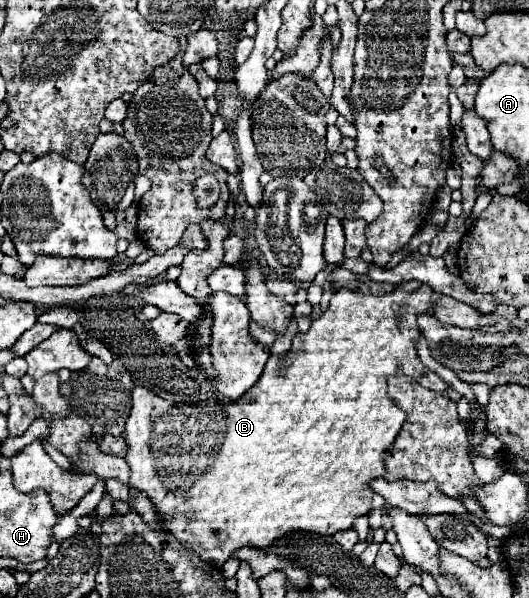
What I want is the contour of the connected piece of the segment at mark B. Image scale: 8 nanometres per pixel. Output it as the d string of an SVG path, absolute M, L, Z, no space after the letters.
M406 281L400 283L394 293L388 293L384 297L376 295L364 295L364 293L352 293L350 289L340 289L332 295L330 307L312 321L312 327L308 333L298 333L292 339L292 347L284 355L272 355L262 371L262 377L246 391L246 397L240 397L238 401L230 401L226 405L226 397L216 395L216 389L210 385L208 375L204 371L198 373L186 373L176 367L176 371L170 369L134 369L130 373L134 381L132 389L132 411L124 427L124 441L128 447L126 463L130 465L130 487L136 491L142 491L148 495L148 499L154 505L154 511L160 521L164 521L164 531L170 531L186 549L198 553L202 561L212 563L216 567L224 565L234 551L240 547L254 547L260 551L268 551L274 547L276 539L282 539L296 531L306 533L320 533L320 535L334 535L336 531L350 529L354 519L358 515L368 515L372 509L372 489L370 481L384 475L384 453L392 445L394 437L398 435L402 423L406 421L406 413L394 405L392 399L386 395L386 375L410 375L423 387L441 392L448 389L448 385L430 369L426 369L416 353L416 341L418 341L418 325L416 317L420 313L426 313L430 309L432 301L432 287L422 281Z

